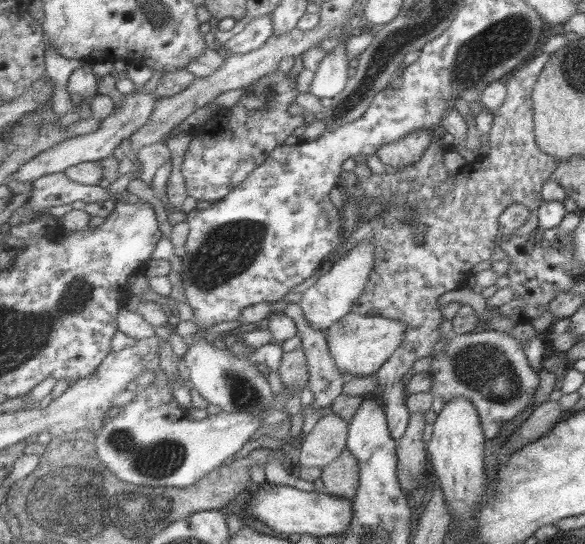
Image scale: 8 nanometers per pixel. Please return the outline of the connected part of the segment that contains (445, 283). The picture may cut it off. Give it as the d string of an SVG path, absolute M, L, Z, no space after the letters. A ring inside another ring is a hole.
M537 51L505 77L505 99L493 112L488 152L479 154L472 162L465 162L456 174L448 175L448 171L442 165L442 155L449 147L442 145L440 140L432 140L426 151L420 155L420 160L404 168L390 169L388 173L371 173L368 178L356 182L355 187L346 191L346 200L338 210L340 229L342 229L339 243L342 243L342 246L338 247L340 250L332 263L342 259L354 245L362 241L368 241L374 247L374 264L370 268L369 280L366 280L360 296L352 303L351 312L365 315L376 311L376 316L397 320L405 328L397 349L394 349L394 352L375 372L378 378L375 379L376 385L381 385L380 404L384 408L390 437L395 441L400 439L407 429L409 413L405 406L404 394L407 394L406 383L410 367L419 358L431 356L433 345L441 336L439 326L444 319L437 304L438 297L468 284L472 279L470 269L476 263L486 261L486 259L491 262L508 261L497 239L498 216L506 206L519 203L527 207L529 211L525 222L518 229L514 229L514 235L526 235L538 226L537 209L542 202L540 187L549 179L558 162L556 158L540 151L533 135L531 92L548 58L549 54ZM448 177L452 181L448 192L442 197L436 196L434 187Z

